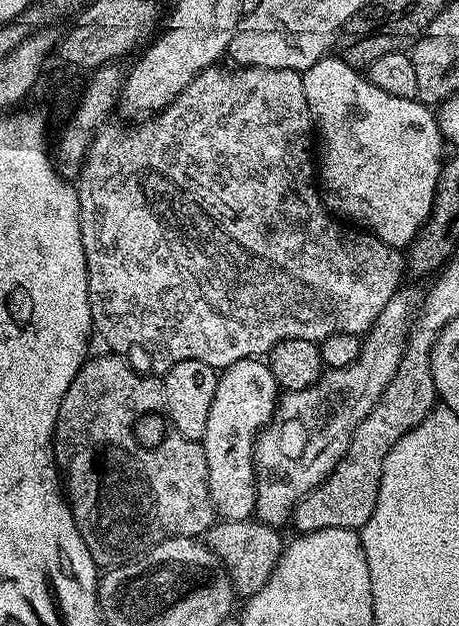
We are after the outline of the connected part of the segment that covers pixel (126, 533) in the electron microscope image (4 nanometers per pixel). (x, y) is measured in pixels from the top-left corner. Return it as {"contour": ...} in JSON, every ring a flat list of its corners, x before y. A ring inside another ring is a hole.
{"contour":[[94,354,92,357,86,358,85,364,79,369,79,373,75,373,75,377,59,405,57,428,53,430,53,458,57,460,60,474,63,476,63,491,67,496,69,507,73,510,75,525,98,568,108,569,122,567,124,563,129,563,133,559,139,558,140,555,146,555,155,545,168,539,178,539,179,537,192,539,204,536,215,522,215,512,207,485,205,449,198,440,183,437,183,433,179,433,179,429,175,429,169,422,169,417,165,414,165,389,162,380,160,378,148,379,147,376,140,375,135,368,128,367,121,360,124,358,118,357,116,354,104,354,97,356]]}

